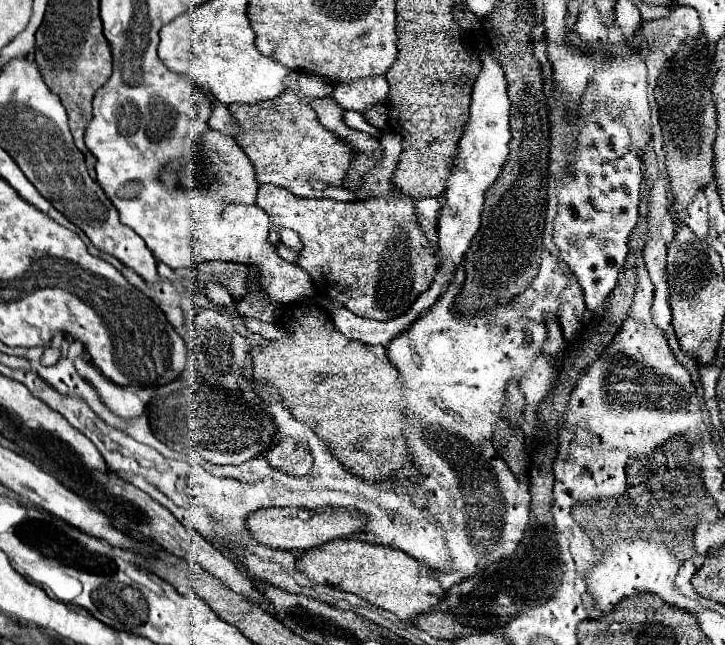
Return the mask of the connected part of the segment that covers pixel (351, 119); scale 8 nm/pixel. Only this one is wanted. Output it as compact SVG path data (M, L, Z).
M344 111L344 121L346 121L348 127L358 129L358 131L362 131L362 133L368 133L368 135L372 135L372 137L376 137L376 135L380 133L376 127L372 127L372 125L370 125L360 113L356 113L356 111Z

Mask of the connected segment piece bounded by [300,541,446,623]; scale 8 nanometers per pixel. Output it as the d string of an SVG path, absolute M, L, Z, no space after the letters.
M330 541L320 549L310 549L300 557L300 571L318 583L330 583L342 591L356 593L372 605L392 611L406 623L428 613L446 597L442 585L434 577L434 569L404 551L366 541Z

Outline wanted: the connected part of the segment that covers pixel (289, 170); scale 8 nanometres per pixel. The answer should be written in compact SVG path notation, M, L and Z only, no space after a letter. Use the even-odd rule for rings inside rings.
M298 73L296 87L284 91L276 99L260 101L254 105L228 105L242 127L242 133L236 141L252 161L260 185L274 183L300 197L310 197L310 179L320 179L334 187L344 185L344 177L352 161L352 151L346 143L336 139L336 135L320 125L316 111L310 107L312 97L328 97L336 85L338 83L318 75Z

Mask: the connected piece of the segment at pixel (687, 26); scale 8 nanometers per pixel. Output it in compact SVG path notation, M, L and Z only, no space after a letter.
M684 5L684 7L676 7L676 11L672 11L668 19L644 23L644 45L660 35L684 39L688 35L698 35L700 31L702 27L700 27L698 11L694 7Z

